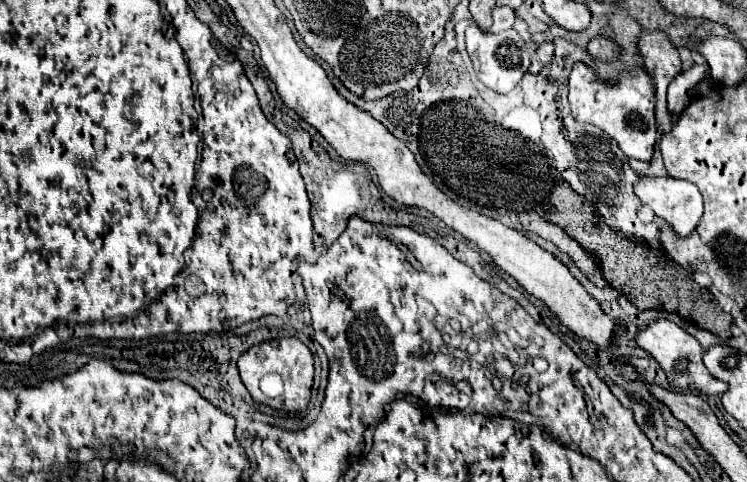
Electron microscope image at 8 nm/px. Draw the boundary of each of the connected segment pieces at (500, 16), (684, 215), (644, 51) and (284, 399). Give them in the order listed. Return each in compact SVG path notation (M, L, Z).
M496 6L492 10L492 20L494 20L494 24L492 24L490 30L492 32L504 32L504 30L512 28L516 16L514 16L512 8L508 8L508 6Z
M640 178L640 182L634 186L636 196L642 200L642 204L650 206L654 210L654 214L662 220L666 220L670 224L670 228L680 236L690 236L702 216L702 196L696 190L694 184L686 182L686 180L676 180L676 178Z
M652 32L638 38L638 54L642 56L648 72L656 78L655 114L664 134L673 128L667 109L666 93L668 84L682 72L682 62L678 50L670 44L664 32Z
M276 338L270 342L262 342L258 346L252 346L238 358L238 370L250 396L256 402L262 402L275 410L300 412L306 408L310 400L314 360L310 350L298 338Z

